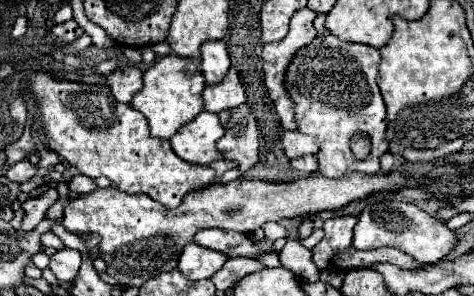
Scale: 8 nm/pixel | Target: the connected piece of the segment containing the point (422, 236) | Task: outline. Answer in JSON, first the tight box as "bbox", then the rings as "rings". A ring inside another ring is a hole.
{"bbox":[353,201,457,263],"rings":[[[373,201],[367,203],[359,215],[355,225],[353,247],[355,249],[379,249],[379,247],[395,247],[419,263],[437,263],[445,259],[457,243],[457,235],[439,219],[425,213],[413,203],[401,201]]]}

